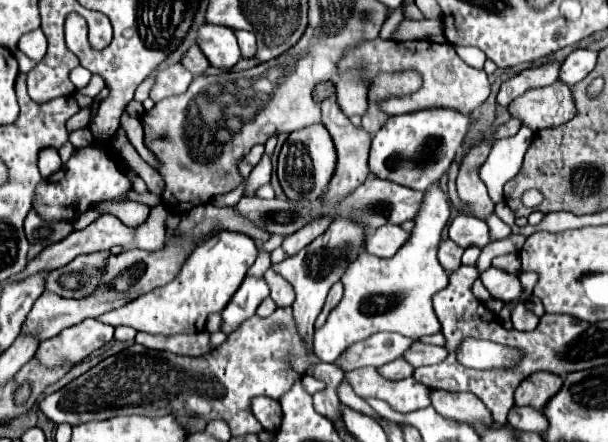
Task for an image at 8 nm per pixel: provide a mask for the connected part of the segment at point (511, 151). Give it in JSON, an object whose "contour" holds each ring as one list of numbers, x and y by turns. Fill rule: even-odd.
{"contour":[[521,128,513,138,499,140,493,146,487,162,481,166,479,174,489,188,489,196,493,202,503,200,503,184,519,172,527,146,531,144,531,138,533,132]]}

